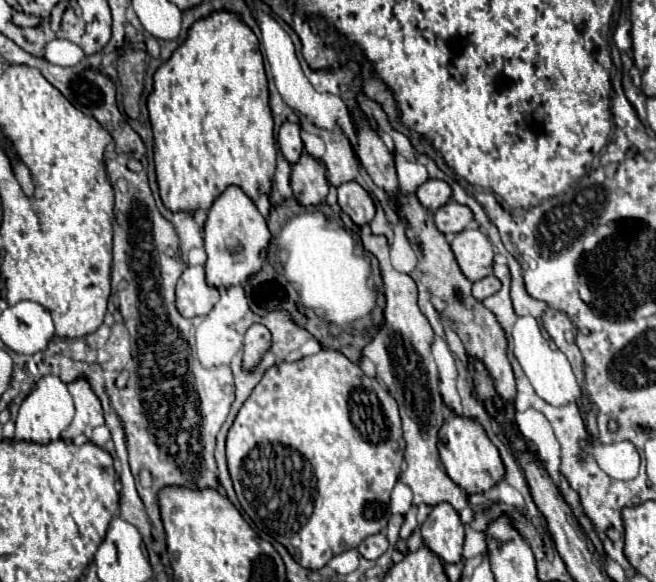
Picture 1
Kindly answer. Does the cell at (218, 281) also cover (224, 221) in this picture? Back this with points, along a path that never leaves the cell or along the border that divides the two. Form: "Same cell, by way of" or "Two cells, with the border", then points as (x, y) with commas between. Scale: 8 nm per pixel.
Same cell, by way of (222, 252)

